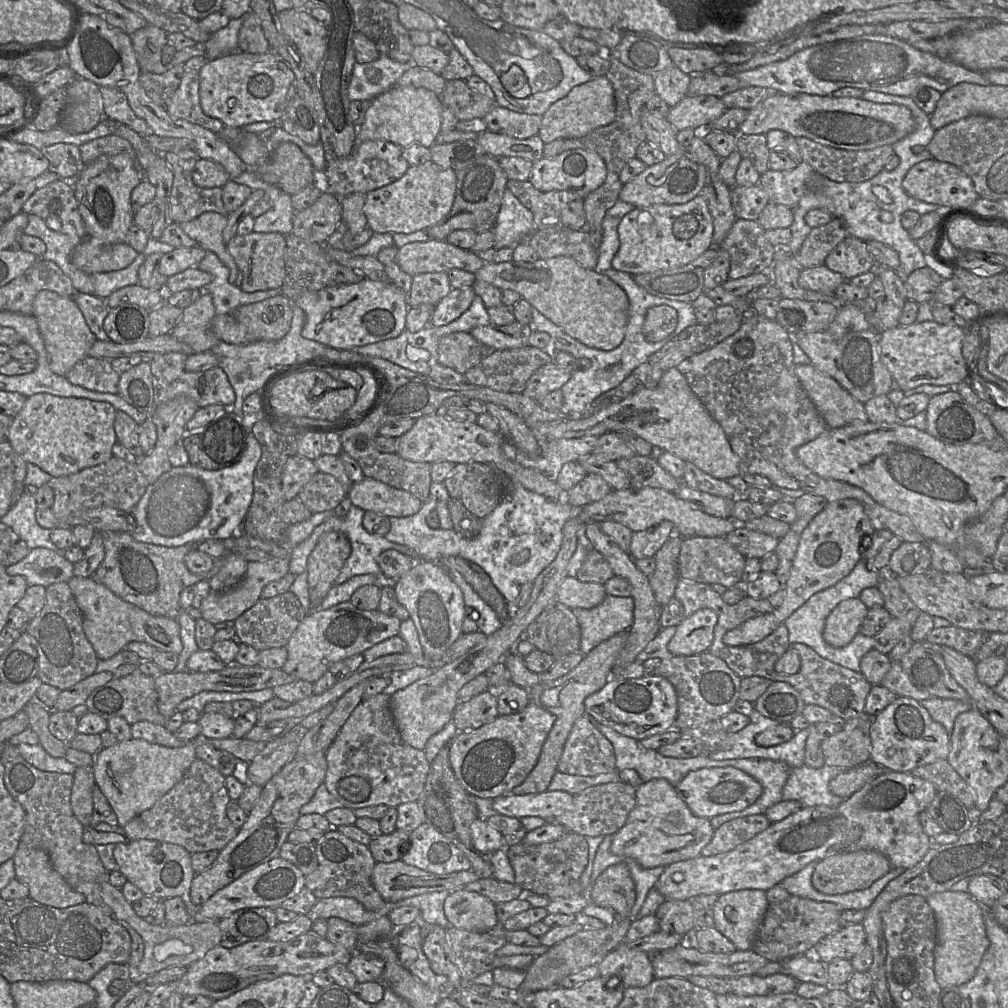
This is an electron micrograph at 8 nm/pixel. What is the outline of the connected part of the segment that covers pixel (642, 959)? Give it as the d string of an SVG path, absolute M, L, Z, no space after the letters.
M625 943L608 953L597 967L599 977L606 984L611 976L617 975L627 988L645 987L656 978L652 955L630 948Z

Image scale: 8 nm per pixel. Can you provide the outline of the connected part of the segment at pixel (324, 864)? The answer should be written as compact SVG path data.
M331 827L316 844L318 867L306 876L305 888L318 899L330 897L350 897L359 901L367 910L378 911L386 903L371 881L376 864L368 846L354 841Z

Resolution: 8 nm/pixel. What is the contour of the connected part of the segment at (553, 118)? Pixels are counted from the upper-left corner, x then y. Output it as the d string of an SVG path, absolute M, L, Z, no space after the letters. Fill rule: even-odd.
M607 77L592 78L575 86L562 99L554 102L542 115L538 136L544 143L560 138L580 138L598 127L606 126L615 120L615 98L611 82Z

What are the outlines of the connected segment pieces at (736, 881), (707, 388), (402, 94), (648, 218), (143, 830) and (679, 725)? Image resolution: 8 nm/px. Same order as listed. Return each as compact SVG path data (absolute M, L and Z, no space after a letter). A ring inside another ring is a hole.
M882 772L838 806L802 807L731 851L666 866L655 887L666 900L690 900L701 894L722 895L743 889L767 891L811 862L859 850L877 851L888 858L891 868L908 869L930 849L930 837L923 831L919 814L936 794L930 781L911 773Z
M751 312L734 334L712 348L683 360L676 368L685 376L692 391L724 430L737 456L741 474L760 474L777 486L804 490L807 493L823 496L827 501L856 499L863 505L875 530L890 530L902 542L925 542L925 538L918 532L908 516L877 503L862 488L847 482L820 477L797 458L797 448L817 438L829 427L806 394L795 373L791 335L776 320Z
M394 86L371 101L357 130L356 146L365 141L385 140L401 148L419 144L430 149L441 130L442 106L441 97L426 88Z
M702 194L684 204L653 204L636 207L621 218L618 226L619 250L612 268L632 276L673 269L695 260L713 246L713 218Z
M196 758L181 780L156 803L131 819L124 827L130 840L150 839L165 841L184 847L191 854L223 849L238 833L227 816L226 808L231 801L225 786L225 776L203 760Z
M706 651L690 656L661 659L653 674L669 680L677 693L677 717L674 729L682 730L720 720L734 710L739 701L741 678L721 658Z

